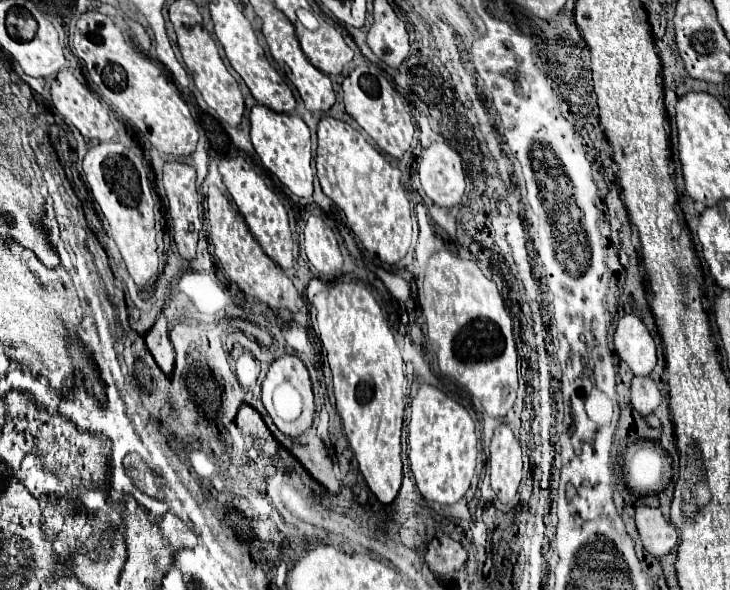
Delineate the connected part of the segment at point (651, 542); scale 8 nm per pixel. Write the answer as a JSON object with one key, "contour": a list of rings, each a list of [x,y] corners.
{"contour":[[[638,507],[636,509],[636,527],[646,551],[654,557],[666,555],[670,549],[678,545],[678,531],[672,523],[668,523],[660,509],[654,507]]]}

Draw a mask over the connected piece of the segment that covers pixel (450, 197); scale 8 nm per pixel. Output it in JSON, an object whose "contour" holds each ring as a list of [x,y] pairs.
{"contour":[[[430,143],[418,159],[418,175],[424,193],[438,207],[454,207],[462,201],[466,173],[460,155],[446,143]]]}

